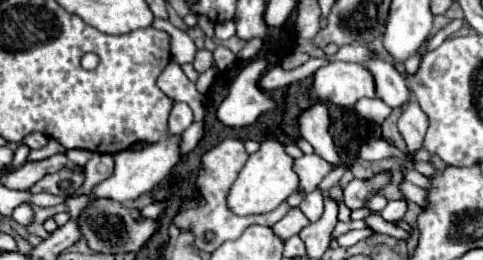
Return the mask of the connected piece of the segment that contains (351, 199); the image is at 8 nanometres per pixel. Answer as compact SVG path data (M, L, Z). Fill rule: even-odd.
M377 174L375 178L371 180L357 180L353 178L345 188L343 188L343 200L347 204L347 208L351 210L357 210L357 208L363 208L367 198L373 196L379 188L383 188L385 184L389 182L389 176L387 174Z

